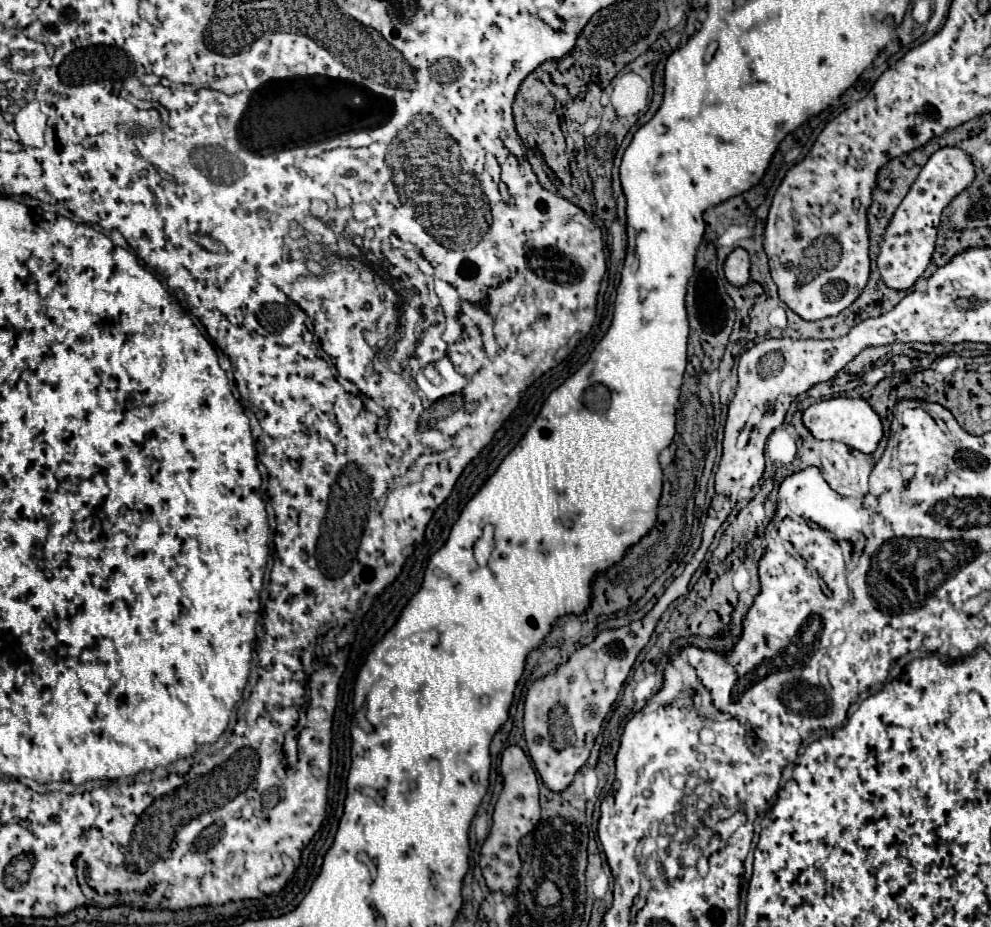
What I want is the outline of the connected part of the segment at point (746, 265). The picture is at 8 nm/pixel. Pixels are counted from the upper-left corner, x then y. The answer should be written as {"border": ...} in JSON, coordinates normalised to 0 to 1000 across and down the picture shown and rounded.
{"border":[[[749,268],[741,270],[731,285],[731,293],[733,293],[733,300],[741,309],[751,309],[757,300],[757,276],[755,276],[755,272]]]}

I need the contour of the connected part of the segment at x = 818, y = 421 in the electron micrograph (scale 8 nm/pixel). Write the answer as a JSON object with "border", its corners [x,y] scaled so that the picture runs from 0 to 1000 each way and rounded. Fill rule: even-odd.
{"border":[[[838,429],[811,442],[811,460],[825,475],[846,475],[872,490],[880,490],[892,470],[892,460],[884,442],[872,429]]]}

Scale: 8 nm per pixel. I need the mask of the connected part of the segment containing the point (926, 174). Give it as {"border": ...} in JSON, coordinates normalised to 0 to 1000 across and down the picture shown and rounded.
{"border":[[[957,157],[957,160],[949,160],[938,168],[938,173],[928,183],[924,196],[920,198],[910,220],[904,224],[898,242],[890,252],[884,285],[896,311],[916,313],[932,296],[942,272],[951,227],[963,211],[967,211],[967,207],[977,203],[981,194],[983,194],[983,179],[973,162]]]}

